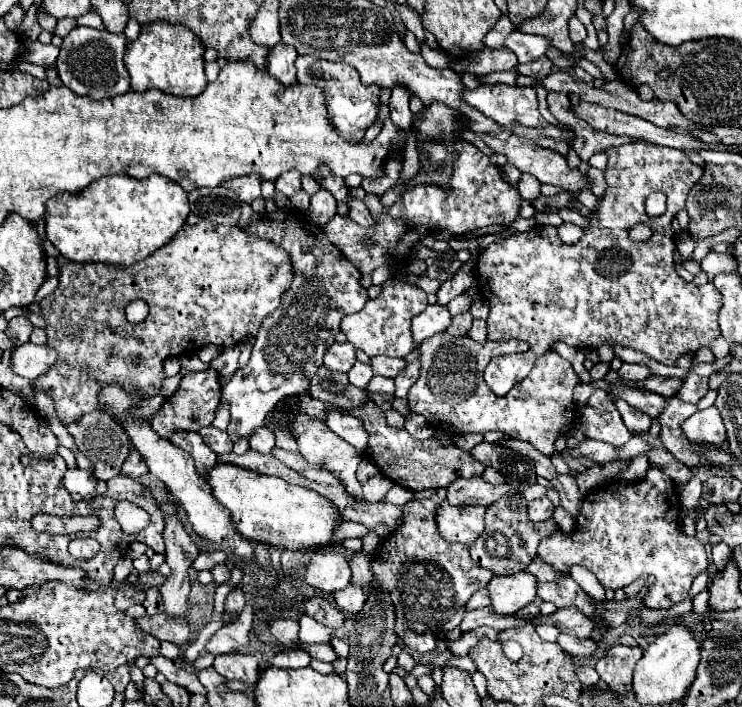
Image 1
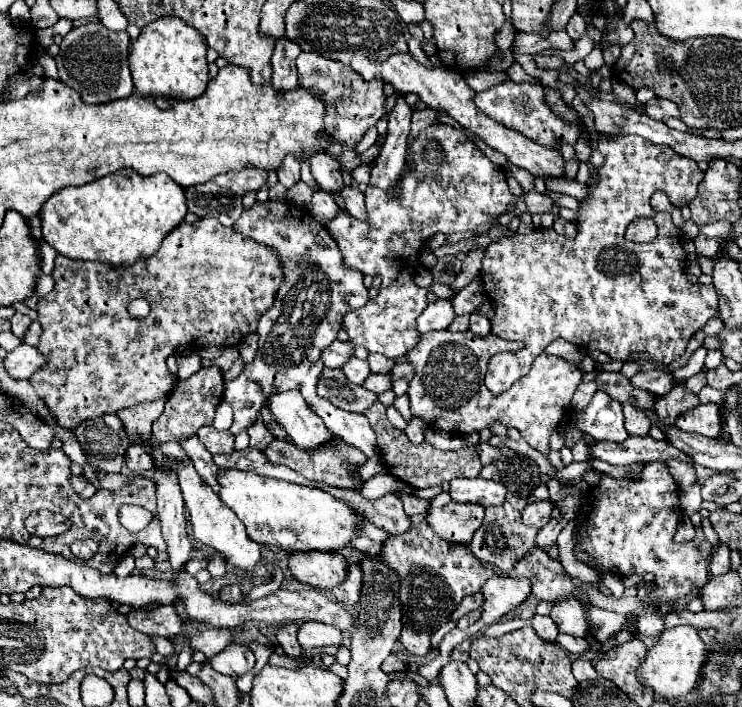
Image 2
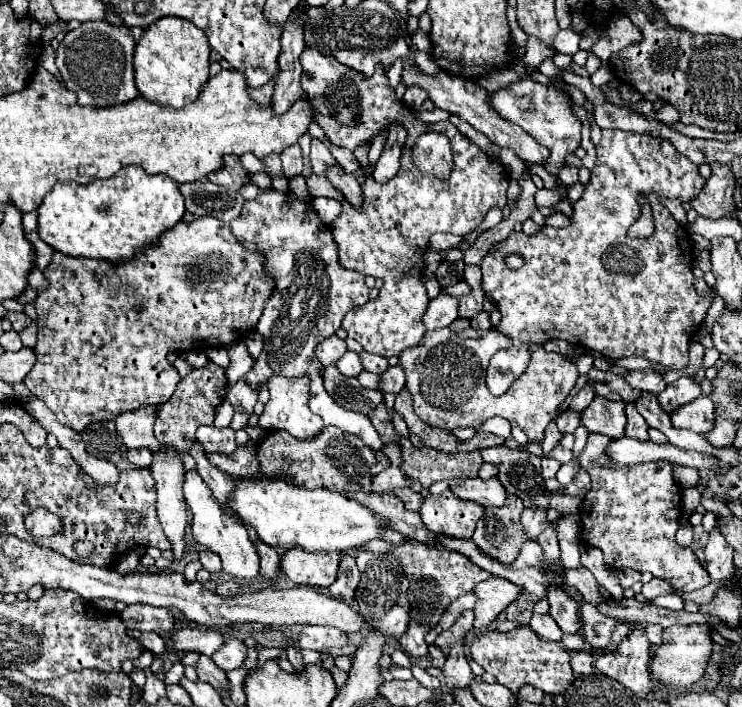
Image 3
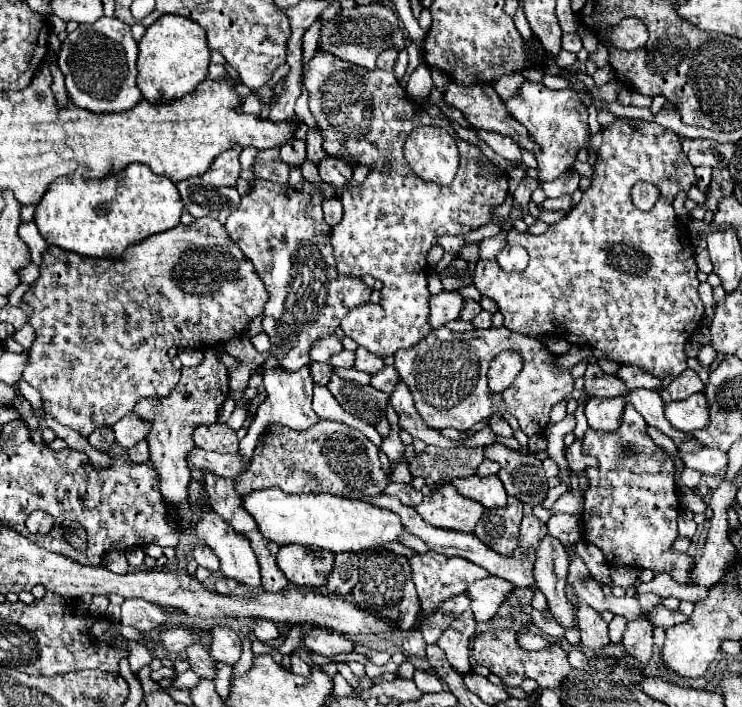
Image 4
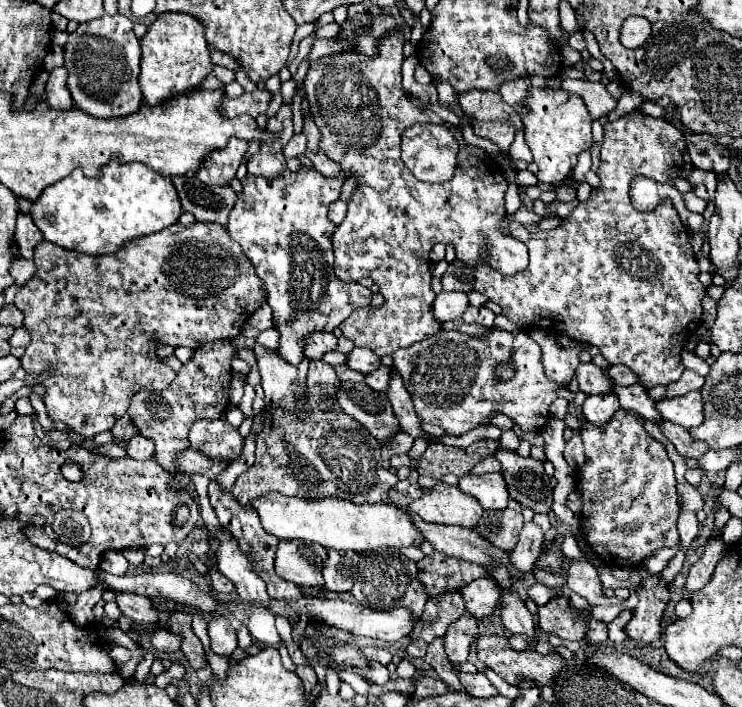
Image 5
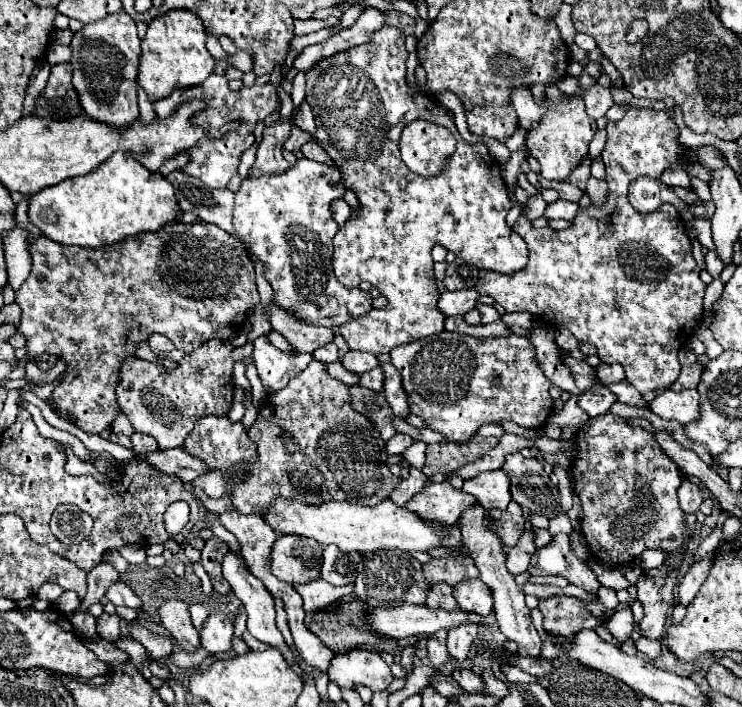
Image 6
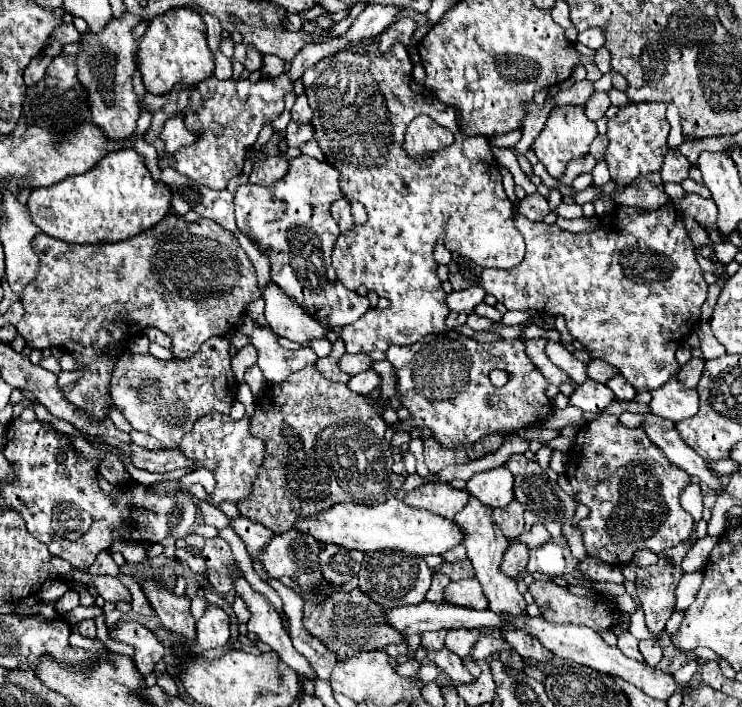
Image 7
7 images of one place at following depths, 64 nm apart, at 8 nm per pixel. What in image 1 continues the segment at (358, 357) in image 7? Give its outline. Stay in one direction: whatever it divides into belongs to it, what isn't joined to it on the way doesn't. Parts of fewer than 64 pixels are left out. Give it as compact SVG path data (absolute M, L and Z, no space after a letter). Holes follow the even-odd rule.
M374 356L372 358L372 370L378 376L396 378L404 368L406 368L404 358L390 358L390 356Z

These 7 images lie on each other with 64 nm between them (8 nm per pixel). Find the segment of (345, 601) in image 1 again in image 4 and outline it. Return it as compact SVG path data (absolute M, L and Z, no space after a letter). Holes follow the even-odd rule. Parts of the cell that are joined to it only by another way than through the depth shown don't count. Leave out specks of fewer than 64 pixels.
M336 554L332 578L328 578L326 590L336 596L350 596L352 588L358 584L358 556L356 554Z

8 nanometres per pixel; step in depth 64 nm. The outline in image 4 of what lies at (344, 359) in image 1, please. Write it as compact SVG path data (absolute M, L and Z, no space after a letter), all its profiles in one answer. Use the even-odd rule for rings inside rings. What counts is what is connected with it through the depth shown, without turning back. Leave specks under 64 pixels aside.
M332 334L328 338L320 338L320 342L316 346L312 346L312 354L310 356L312 356L314 362L330 362L330 358L334 354L342 352L342 350L344 350L342 340L336 334Z

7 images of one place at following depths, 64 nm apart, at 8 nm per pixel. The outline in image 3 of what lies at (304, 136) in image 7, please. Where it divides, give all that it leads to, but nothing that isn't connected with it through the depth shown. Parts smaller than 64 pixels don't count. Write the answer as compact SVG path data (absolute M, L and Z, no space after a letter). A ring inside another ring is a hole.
M290 146L288 150L284 150L282 158L282 176L286 180L292 180L296 176L300 176L302 172L302 156L300 156L300 146Z

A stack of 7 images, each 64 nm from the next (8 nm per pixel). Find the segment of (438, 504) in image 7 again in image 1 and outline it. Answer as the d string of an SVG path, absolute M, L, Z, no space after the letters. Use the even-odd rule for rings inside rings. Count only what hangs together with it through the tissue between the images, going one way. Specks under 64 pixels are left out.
M444 502L436 516L440 536L448 542L472 546L484 532L484 510L484 506L450 506Z

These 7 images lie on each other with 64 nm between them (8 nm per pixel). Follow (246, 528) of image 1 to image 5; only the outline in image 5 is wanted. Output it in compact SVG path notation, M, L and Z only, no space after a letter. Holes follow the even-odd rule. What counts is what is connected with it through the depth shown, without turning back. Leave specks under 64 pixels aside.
M266 492L260 498L252 500L252 508L258 512L264 530L278 540L302 540L316 542L324 548L334 550L352 550L366 552L374 548L402 548L418 546L422 542L420 532L412 526L406 512L392 504L354 504L336 496L306 500L306 498L288 498L280 492Z

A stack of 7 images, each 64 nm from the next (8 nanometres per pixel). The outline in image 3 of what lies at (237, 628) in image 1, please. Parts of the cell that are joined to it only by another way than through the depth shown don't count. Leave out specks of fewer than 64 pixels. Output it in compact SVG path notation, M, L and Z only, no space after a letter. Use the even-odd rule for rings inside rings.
M184 628L172 634L174 640L174 648L188 652L188 650L196 650L200 654L212 656L216 650L220 650L220 646L224 644L224 636L218 630L198 630L198 628Z

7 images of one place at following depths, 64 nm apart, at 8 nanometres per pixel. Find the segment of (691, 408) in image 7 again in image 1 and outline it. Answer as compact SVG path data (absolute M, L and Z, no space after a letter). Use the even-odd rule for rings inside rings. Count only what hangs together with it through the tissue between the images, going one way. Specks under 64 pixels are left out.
M714 406L692 414L684 422L684 434L690 442L698 442L702 446L722 448L722 444L726 442L726 430L724 430L720 412L716 412Z

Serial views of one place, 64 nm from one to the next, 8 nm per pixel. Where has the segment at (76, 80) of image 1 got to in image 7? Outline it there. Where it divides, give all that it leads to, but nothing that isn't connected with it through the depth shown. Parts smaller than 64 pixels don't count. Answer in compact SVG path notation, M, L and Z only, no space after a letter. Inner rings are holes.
M122 14L120 18L112 18L100 32L84 32L80 34L80 52L76 54L76 78L88 92L88 106L92 114L92 122L104 130L104 134L112 140L124 140L136 132L136 120L140 116L138 96L132 90L132 76L136 72L136 50L138 40L132 34L132 28L140 22L140 18L132 18L132 14Z

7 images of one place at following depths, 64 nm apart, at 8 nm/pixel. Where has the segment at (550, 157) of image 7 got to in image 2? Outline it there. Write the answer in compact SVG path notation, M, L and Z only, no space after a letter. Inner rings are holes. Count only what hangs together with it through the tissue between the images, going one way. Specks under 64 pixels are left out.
M508 80L508 82L496 84L484 92L476 92L472 102L484 114L488 114L490 118L496 118L496 122L500 122L506 128L512 128L512 130L524 134L526 138L532 138L534 142L544 144L548 148L558 148L560 142L556 138L562 138L562 142L566 142L566 144L576 144L576 138L580 136L580 130L576 126L570 126L552 114L552 110L548 108L548 104L544 100L544 90L538 84L530 84L530 82L514 84Z

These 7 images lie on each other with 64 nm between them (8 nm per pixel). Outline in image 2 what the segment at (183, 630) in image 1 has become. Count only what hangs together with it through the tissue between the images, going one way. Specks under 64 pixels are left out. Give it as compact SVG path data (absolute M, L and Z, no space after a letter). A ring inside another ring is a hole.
M160 606L152 612L134 610L126 618L132 628L136 628L148 636L162 636L168 640L182 636L184 620L182 620L182 616L178 616L174 606Z

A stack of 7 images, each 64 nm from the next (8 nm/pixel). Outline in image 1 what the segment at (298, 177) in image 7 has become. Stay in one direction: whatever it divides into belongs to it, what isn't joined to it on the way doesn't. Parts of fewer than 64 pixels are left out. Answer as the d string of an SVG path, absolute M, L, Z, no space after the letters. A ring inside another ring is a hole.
M286 210L254 214L252 224L246 228L248 234L270 240L274 244L280 244L284 250L288 250L294 262L294 282L290 290L284 294L278 310L274 310L272 314L268 314L268 318L264 318L256 342L252 346L252 356L248 364L244 368L238 368L234 376L228 380L228 384L222 388L222 402L230 406L230 424L226 432L232 442L238 442L240 438L250 440L254 430L264 426L268 412L272 412L278 400L292 394L308 392L312 374L316 374L326 350L334 344L334 336L340 332L340 320L346 314L358 312L368 300L368 292L360 284L360 272L352 266L352 262L348 262L342 256L342 252L332 242L326 240L326 236L320 236L318 226L312 226L308 220L292 220L292 216L294 214ZM328 412L326 414L326 426L332 432L336 432L340 438L344 438L348 444L352 444L354 448L364 452L364 446L366 446L366 440L368 440L368 432L364 430L360 418L344 416L340 412Z

